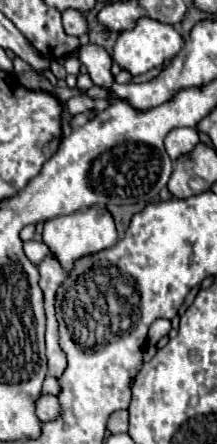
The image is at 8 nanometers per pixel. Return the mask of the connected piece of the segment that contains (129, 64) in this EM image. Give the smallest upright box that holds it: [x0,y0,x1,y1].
[112,19,182,75]

